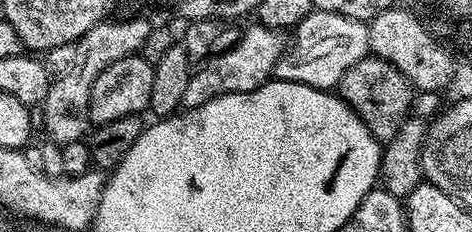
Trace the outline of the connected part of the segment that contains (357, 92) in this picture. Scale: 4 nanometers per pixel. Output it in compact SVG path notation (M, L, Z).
M367 56L347 68L347 72L343 72L339 83L339 96L349 105L350 110L354 110L361 117L363 124L367 124L378 142L384 144L400 132L410 117L409 105L413 102L415 91L409 85L409 79L404 78L392 64L382 58Z

